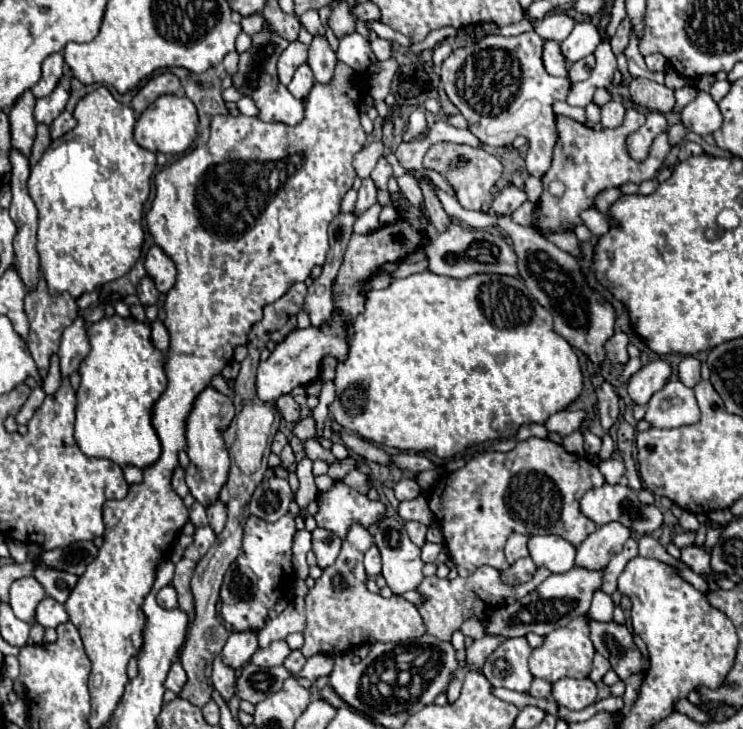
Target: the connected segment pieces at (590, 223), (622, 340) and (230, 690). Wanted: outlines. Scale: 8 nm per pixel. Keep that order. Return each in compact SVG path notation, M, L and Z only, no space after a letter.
M597 208L583 210L581 212L581 220L591 230L591 234L595 234L595 236L601 236L601 234L605 234L609 230L609 224L607 224L605 216Z
M617 332L609 342L607 342L607 358L619 364L625 364L629 360L627 356L627 336L623 332Z
M217 656L213 660L213 686L215 690L223 696L225 702L229 702L235 694L235 670L231 670L229 666L225 666L221 662L221 656Z

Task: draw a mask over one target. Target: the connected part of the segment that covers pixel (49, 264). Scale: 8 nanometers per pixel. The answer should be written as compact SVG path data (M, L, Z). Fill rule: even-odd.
M99 86L81 98L73 110L73 116L77 126L63 138L49 144L41 156L41 162L37 162L31 170L27 186L39 210L37 252L41 256L39 266L47 280L49 294L69 292L73 298L79 298L97 286L125 276L139 260L143 246L143 204L149 196L151 176L157 162L153 152L141 148L133 140L133 108L117 102L105 86Z

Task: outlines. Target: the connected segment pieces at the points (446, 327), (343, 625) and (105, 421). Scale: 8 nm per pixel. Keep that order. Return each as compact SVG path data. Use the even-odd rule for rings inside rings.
M421 272L421 274L411 274L407 278L395 280L389 288L385 290L371 290L367 294L365 302L365 312L357 316L355 320L355 338L351 340L351 350L345 362L337 364L337 374L335 374L335 386L337 386L337 398L331 406L329 412L335 418L337 424L343 428L357 432L361 438L391 446L397 450L415 450L415 452L431 452L439 458L453 458L477 444L489 442L489 440L499 440L499 438L509 438L517 432L519 426L523 424L545 424L545 420L555 414L565 410L571 402L575 402L583 390L583 374L581 374L581 364L573 348L567 344L565 338L561 338L553 330L553 316L549 310L545 310L527 290L527 286L519 278L511 276L497 276L497 274L477 274L469 276L465 280L449 278L449 276L439 276L433 272Z
M361 524L349 526L349 532L343 540L341 552L333 566L327 566L315 586L309 590L305 598L305 616L307 626L303 630L305 644L301 648L303 656L309 658L313 654L341 654L357 648L365 642L405 642L415 640L425 634L423 620L417 608L403 598L383 598L367 590L363 554L373 546L371 534Z
M103 318L89 326L91 352L79 366L81 384L77 390L77 420L75 420L75 442L83 454L91 458L107 458L117 466L137 466L141 470L155 464L161 456L161 442L153 428L153 406L167 388L165 376L165 354L157 350L151 340L151 328L135 318Z

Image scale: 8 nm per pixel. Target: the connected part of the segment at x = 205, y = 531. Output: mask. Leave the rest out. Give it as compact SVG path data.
M199 526L195 536L193 536L193 546L199 550L199 554L204 555L211 548L213 542L215 542L213 528L211 526Z

